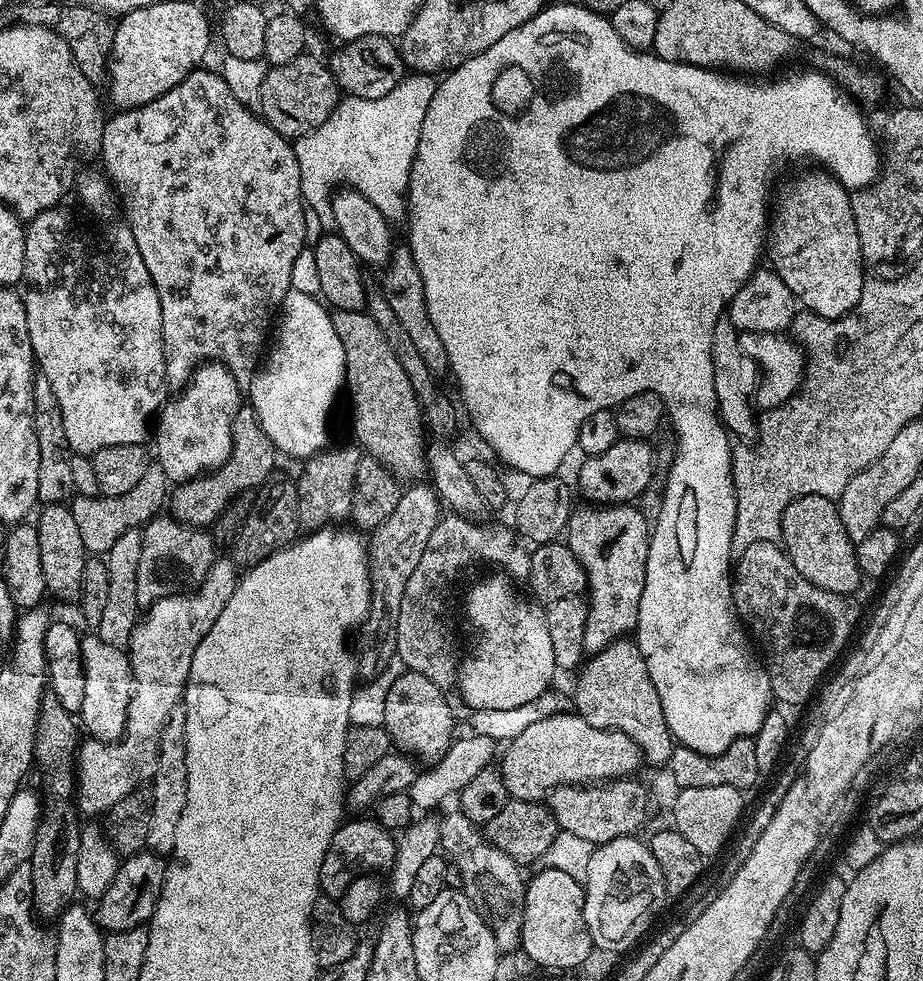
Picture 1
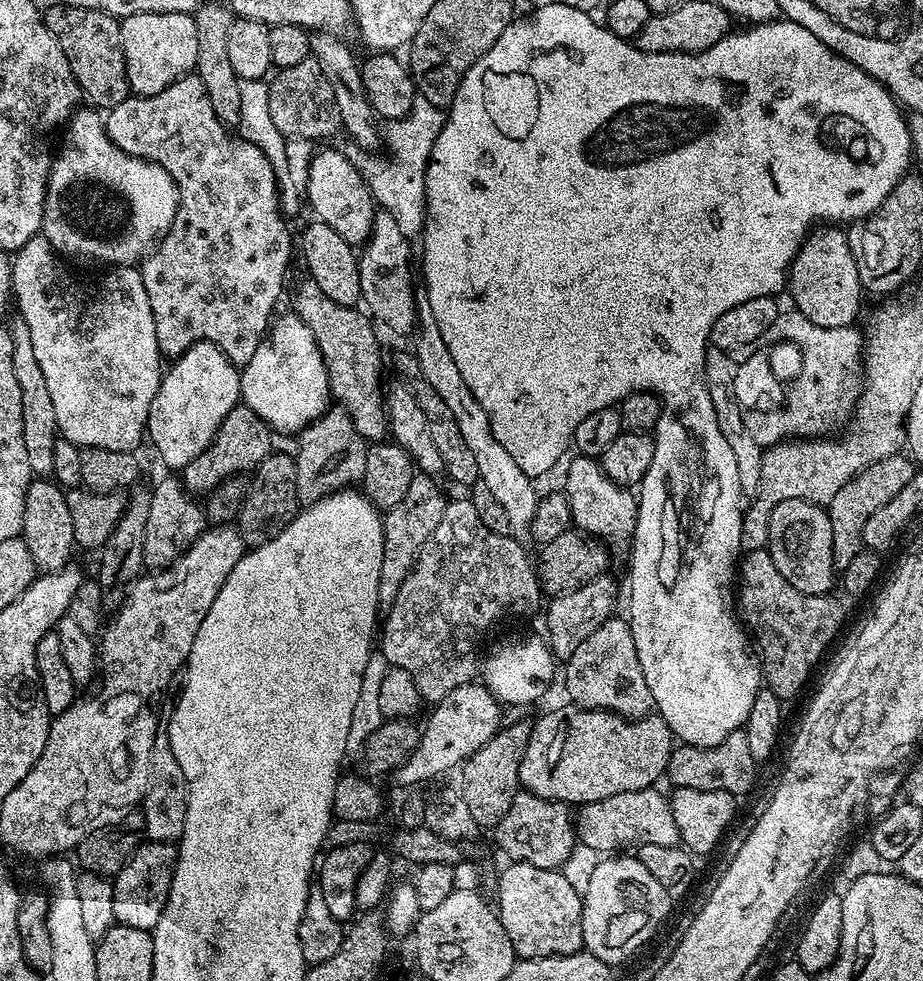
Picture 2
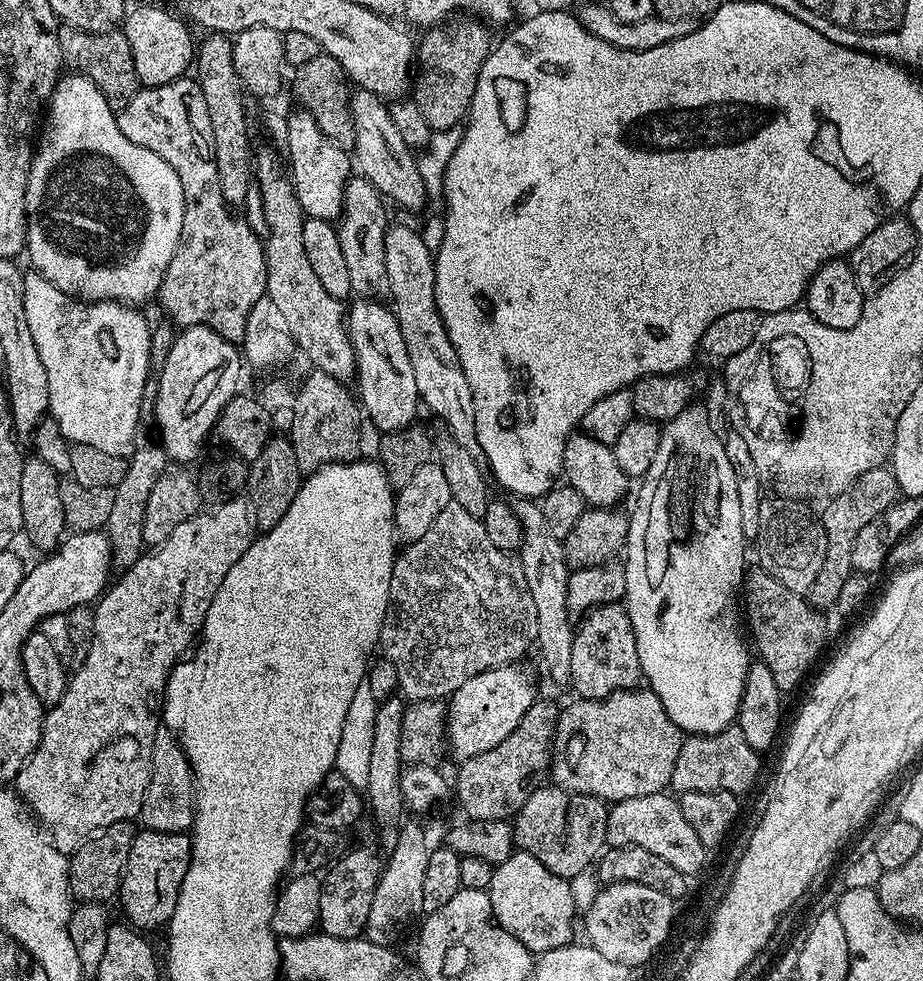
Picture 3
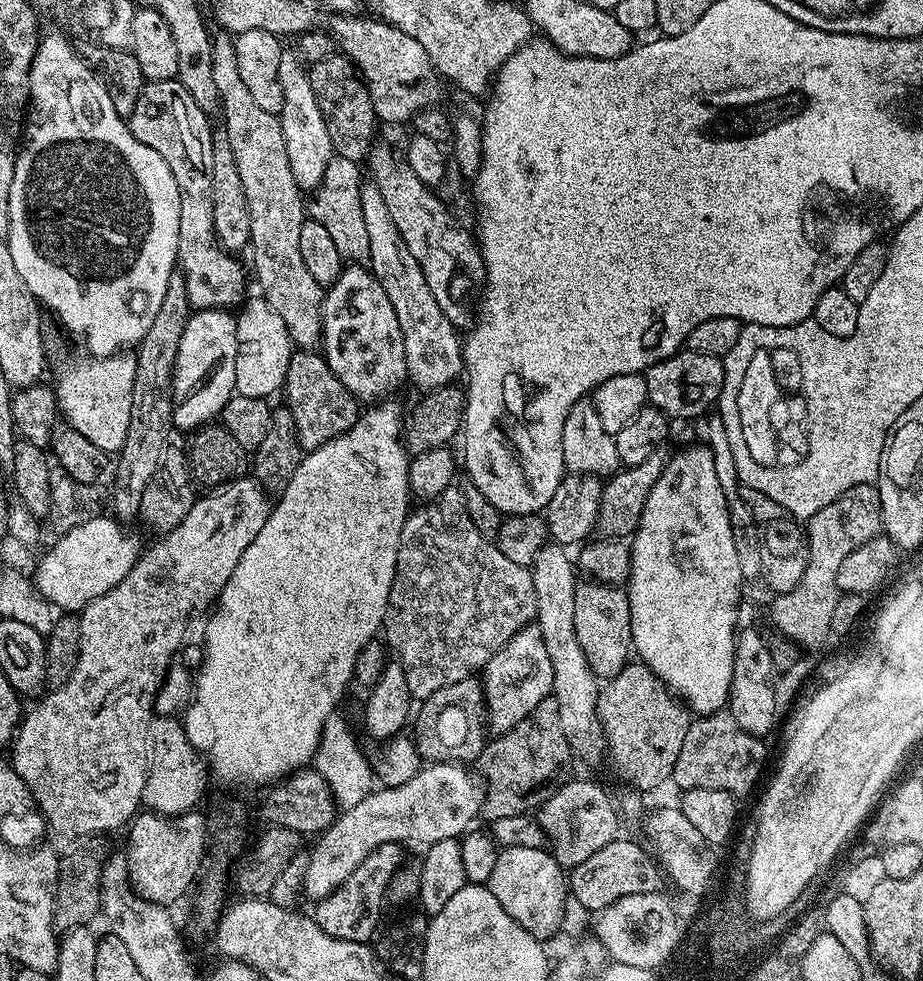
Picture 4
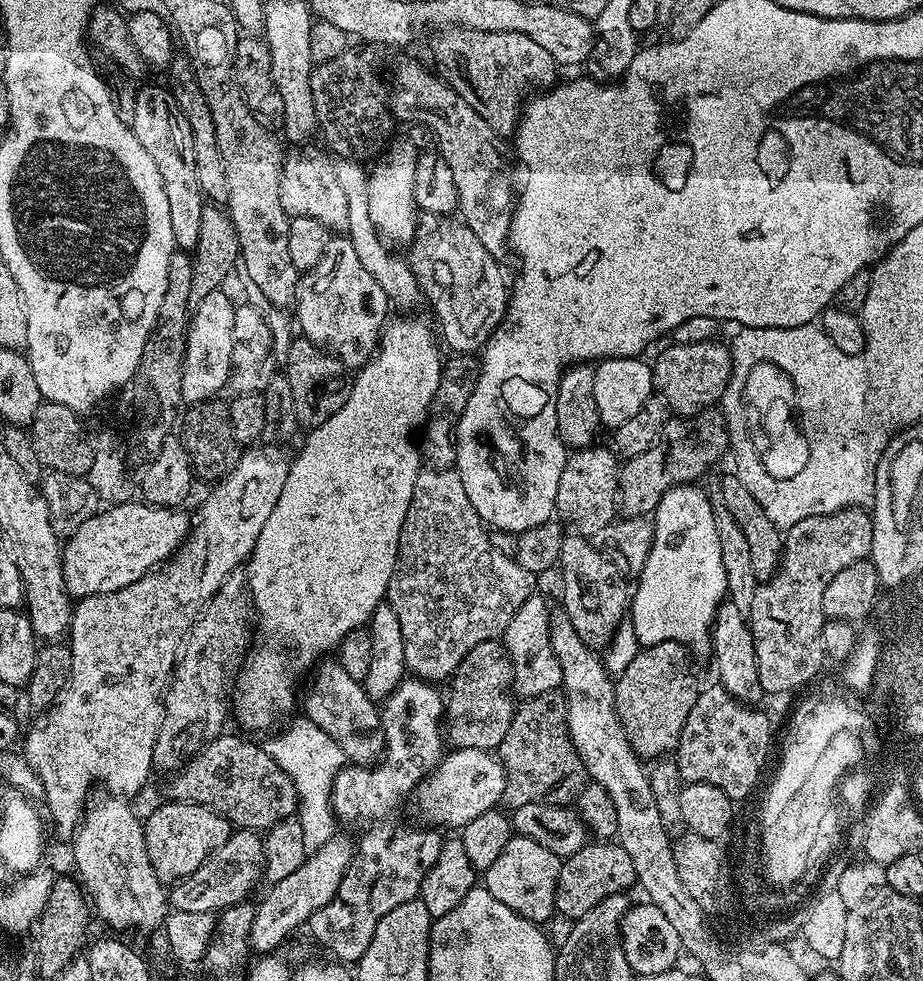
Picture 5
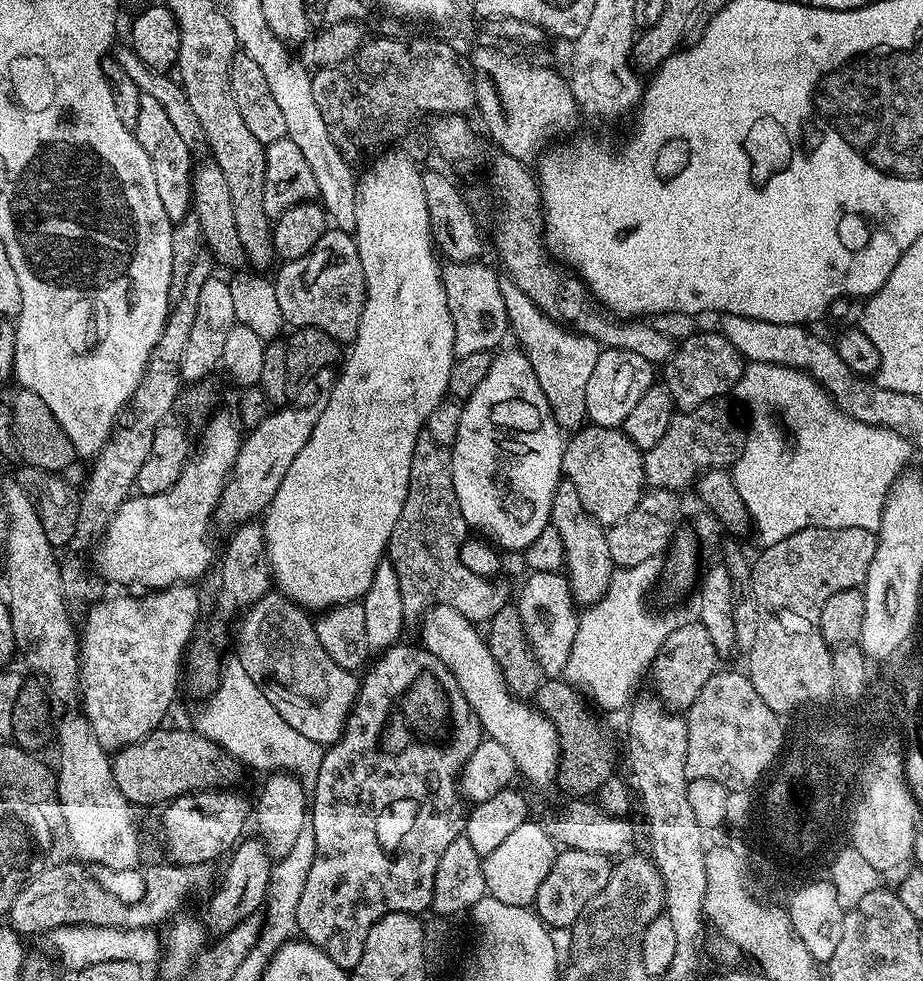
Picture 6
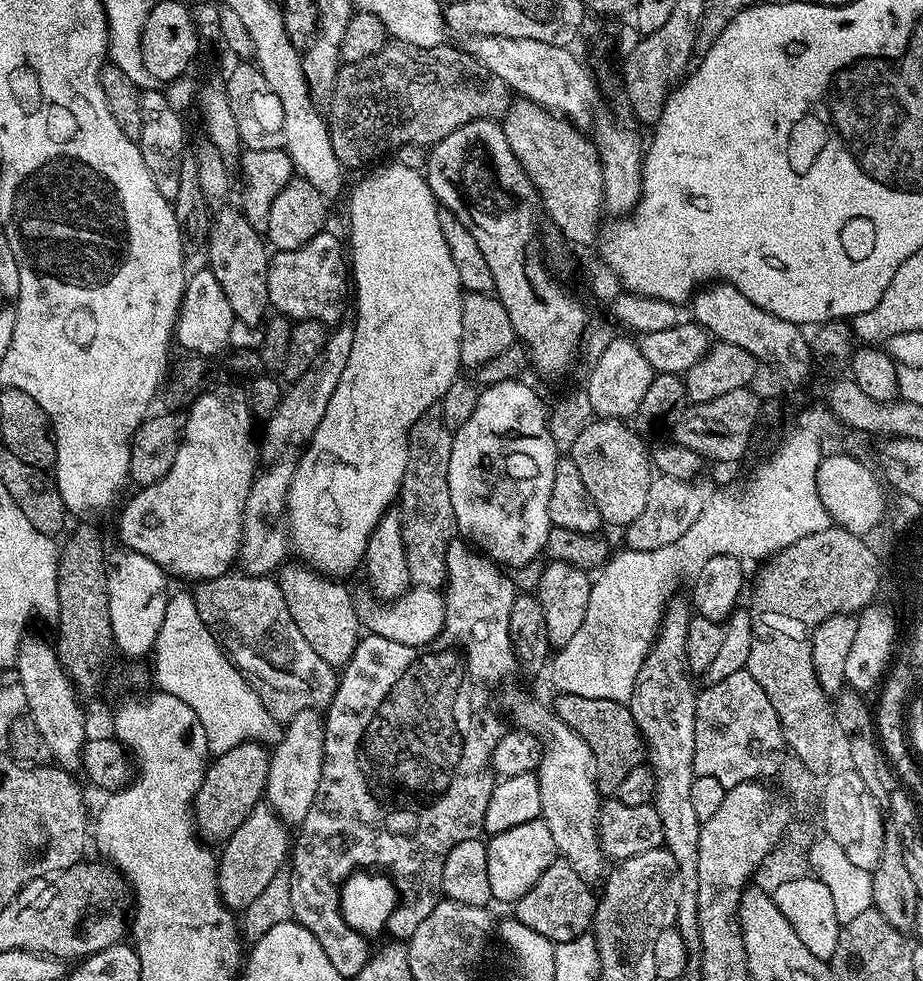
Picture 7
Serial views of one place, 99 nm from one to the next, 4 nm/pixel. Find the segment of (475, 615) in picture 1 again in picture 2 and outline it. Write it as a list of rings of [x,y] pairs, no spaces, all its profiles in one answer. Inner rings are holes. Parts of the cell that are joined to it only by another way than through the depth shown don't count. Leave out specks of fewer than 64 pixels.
[[[524,636],[521,640],[508,640],[500,644],[482,660],[482,683],[504,706],[529,706],[548,692],[552,679],[558,676],[558,661],[548,647],[547,639],[540,636]]]

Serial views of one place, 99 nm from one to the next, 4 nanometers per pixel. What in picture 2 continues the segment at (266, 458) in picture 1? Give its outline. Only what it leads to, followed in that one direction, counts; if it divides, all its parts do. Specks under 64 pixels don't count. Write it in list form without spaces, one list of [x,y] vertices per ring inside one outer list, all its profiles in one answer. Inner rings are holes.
[[[242,402],[235,404],[230,414],[226,414],[226,418],[218,426],[212,444],[206,450],[202,450],[202,454],[198,454],[194,462],[182,469],[185,490],[193,494],[207,494],[231,476],[251,473],[266,457],[272,455],[272,436],[274,437],[273,429],[268,427],[265,420],[258,418],[254,410],[250,410]]]

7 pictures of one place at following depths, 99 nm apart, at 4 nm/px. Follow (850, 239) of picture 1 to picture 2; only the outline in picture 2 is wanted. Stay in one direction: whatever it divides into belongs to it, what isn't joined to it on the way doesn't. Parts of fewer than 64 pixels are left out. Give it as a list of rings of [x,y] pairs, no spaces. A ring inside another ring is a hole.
[[[820,226],[808,233],[798,254],[792,259],[792,267],[788,273],[790,292],[795,311],[802,313],[810,322],[827,328],[850,328],[857,323],[856,315],[860,312],[860,296],[862,289],[858,278],[858,266],[854,254],[850,250],[848,233],[840,226]]]

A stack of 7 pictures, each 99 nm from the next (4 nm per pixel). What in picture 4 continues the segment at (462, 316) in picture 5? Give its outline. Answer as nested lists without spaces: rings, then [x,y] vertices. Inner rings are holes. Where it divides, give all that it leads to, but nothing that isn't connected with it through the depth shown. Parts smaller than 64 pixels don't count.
[[[373,143],[366,157],[366,168],[368,164],[372,171],[371,183],[378,186],[382,199],[386,201],[386,210],[390,218],[394,218],[394,226],[398,226],[398,234],[402,234],[406,248],[414,254],[418,266],[422,266],[422,275],[426,277],[438,306],[442,306],[442,314],[446,314],[458,330],[467,329],[474,320],[474,300],[468,295],[484,284],[484,259],[479,243],[469,229],[467,232],[448,213],[449,205],[441,201],[433,189],[419,181],[398,152],[390,145],[380,143]]]

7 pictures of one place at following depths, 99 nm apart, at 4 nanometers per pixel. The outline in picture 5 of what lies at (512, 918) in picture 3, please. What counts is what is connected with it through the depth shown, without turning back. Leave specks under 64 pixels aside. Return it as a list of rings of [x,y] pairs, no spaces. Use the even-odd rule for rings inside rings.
[[[513,835],[512,840],[506,842],[502,854],[498,854],[494,866],[490,866],[482,873],[482,884],[483,887],[490,890],[490,894],[494,894],[494,898],[498,898],[498,902],[510,906],[510,910],[514,910],[514,914],[532,920],[535,924],[543,925],[557,915],[556,887],[558,886],[561,863],[561,857],[550,854],[550,850],[546,850],[546,846],[538,846],[538,842],[534,842],[533,839],[525,836]]]

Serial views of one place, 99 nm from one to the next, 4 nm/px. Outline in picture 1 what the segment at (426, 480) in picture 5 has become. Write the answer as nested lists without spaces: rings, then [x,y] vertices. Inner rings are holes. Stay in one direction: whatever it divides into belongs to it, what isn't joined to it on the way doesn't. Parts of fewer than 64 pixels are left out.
[[[455,514],[445,515],[438,522],[438,526],[434,526],[434,534],[430,534],[430,542],[426,542],[426,550],[422,550],[422,558],[418,562],[418,566],[414,570],[414,574],[410,574],[410,582],[406,582],[406,590],[402,594],[402,606],[398,606],[398,630],[396,631],[396,656],[402,663],[404,663],[405,669],[409,672],[417,672],[422,674],[425,678],[430,678],[430,682],[434,682],[434,686],[443,688],[445,690],[451,689],[452,684],[455,685],[458,680],[458,655],[452,649],[452,640],[448,637],[448,628],[444,625],[444,595],[448,592],[448,587],[459,578],[460,572],[467,570],[471,564],[497,564],[497,569],[503,570],[507,575],[511,576],[513,581],[524,582],[527,581],[530,574],[530,562],[532,561],[532,548],[527,540],[516,531],[515,527],[508,526],[508,528],[499,528],[496,524],[480,524],[484,522],[477,522],[475,519],[458,516]]]

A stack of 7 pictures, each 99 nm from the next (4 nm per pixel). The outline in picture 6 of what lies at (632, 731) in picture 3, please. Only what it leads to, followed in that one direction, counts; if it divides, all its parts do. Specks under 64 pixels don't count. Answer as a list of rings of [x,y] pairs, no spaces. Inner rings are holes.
[[[699,622],[681,623],[669,634],[658,650],[650,665],[652,684],[655,695],[669,710],[686,710],[698,698],[702,686],[710,682],[710,678],[718,670],[718,653],[714,642],[710,642],[710,634],[706,626]]]

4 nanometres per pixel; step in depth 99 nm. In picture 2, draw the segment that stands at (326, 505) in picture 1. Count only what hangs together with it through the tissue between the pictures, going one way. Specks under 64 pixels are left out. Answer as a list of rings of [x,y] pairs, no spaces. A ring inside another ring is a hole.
[[[339,406],[329,407],[314,423],[309,424],[303,432],[299,433],[300,449],[294,452],[296,462],[296,485],[298,486],[298,498],[301,505],[311,506],[317,504],[322,498],[333,496],[336,492],[343,492],[359,485],[366,474],[366,454],[368,453],[369,441],[354,430],[354,422],[350,422],[350,414]]]

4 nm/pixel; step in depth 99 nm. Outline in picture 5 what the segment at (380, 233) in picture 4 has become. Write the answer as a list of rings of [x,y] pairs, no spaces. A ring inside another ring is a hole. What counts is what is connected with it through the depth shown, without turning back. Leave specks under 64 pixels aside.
[[[354,160],[335,161],[338,183],[342,186],[343,193],[346,194],[346,211],[348,213],[348,231],[346,233],[352,241],[354,251],[358,253],[358,259],[362,266],[366,266],[366,271],[373,276],[386,290],[389,301],[400,308],[412,308],[416,303],[421,303],[422,293],[418,282],[412,273],[412,265],[408,263],[403,255],[395,256],[380,231],[370,222],[370,198],[368,197],[368,172],[363,163]]]

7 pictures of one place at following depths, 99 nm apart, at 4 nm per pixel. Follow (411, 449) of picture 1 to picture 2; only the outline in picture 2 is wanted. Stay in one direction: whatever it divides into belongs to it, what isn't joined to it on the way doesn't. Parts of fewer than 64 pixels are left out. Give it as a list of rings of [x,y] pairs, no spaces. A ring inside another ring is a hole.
[[[310,278],[305,279],[305,284],[300,284],[296,288],[294,312],[302,318],[302,322],[306,322],[306,326],[310,326],[310,334],[314,334],[318,342],[318,350],[322,350],[322,358],[326,362],[328,371],[328,391],[331,399],[339,407],[344,408],[346,414],[350,414],[350,422],[354,422],[354,430],[358,430],[358,434],[362,434],[364,440],[383,441],[389,435],[390,429],[386,407],[386,384],[380,381],[384,376],[386,360],[385,357],[384,360],[380,357],[380,340],[376,337],[377,325],[359,307],[338,306],[338,302],[326,298],[326,294],[322,294],[322,290],[318,290],[318,286]]]

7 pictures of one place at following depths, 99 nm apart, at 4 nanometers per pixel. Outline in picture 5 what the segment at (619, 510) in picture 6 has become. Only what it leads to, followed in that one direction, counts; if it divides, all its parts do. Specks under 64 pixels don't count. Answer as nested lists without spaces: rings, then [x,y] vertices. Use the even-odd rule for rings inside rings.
[[[600,447],[575,449],[565,459],[562,478],[558,478],[555,515],[565,525],[573,524],[579,535],[589,538],[618,516],[622,464],[611,447]]]

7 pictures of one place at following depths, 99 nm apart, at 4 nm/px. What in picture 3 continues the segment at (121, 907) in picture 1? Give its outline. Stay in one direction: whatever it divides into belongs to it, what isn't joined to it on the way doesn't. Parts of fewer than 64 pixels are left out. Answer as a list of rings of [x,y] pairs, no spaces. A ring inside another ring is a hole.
[[[137,831],[118,891],[118,901],[129,916],[127,919],[137,929],[149,930],[159,924],[160,927],[167,925],[174,914],[174,906],[178,906],[182,878],[186,878],[191,857],[192,837],[188,832]]]

